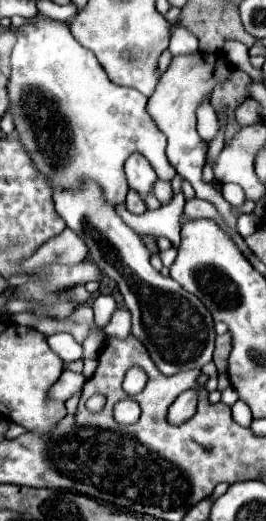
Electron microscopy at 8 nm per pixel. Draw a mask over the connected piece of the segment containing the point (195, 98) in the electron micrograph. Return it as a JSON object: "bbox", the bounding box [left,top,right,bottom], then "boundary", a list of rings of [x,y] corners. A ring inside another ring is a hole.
{"bbox":[146,52,236,230],"boundary":[[[192,52],[184,56],[174,56],[168,70],[162,74],[160,82],[156,84],[156,90],[152,98],[148,98],[146,110],[150,112],[152,122],[158,126],[158,130],[167,138],[166,156],[176,170],[184,179],[192,184],[192,188],[202,196],[204,200],[212,202],[216,210],[222,214],[224,222],[236,230],[236,216],[232,216],[232,206],[210,188],[202,180],[202,168],[206,162],[206,142],[196,134],[196,108],[210,96],[210,92],[230,78],[230,62],[226,60],[224,52]],[[206,54],[214,54],[214,64],[206,60]]]}

